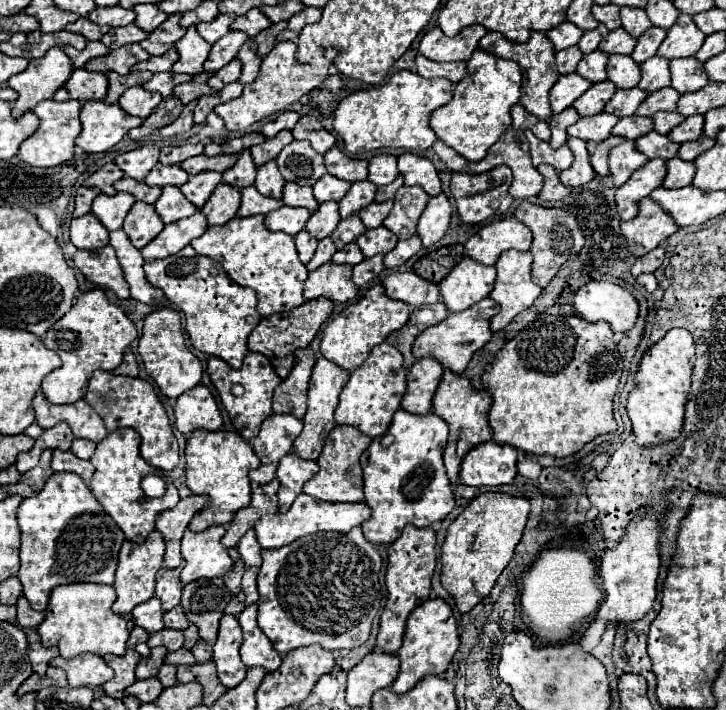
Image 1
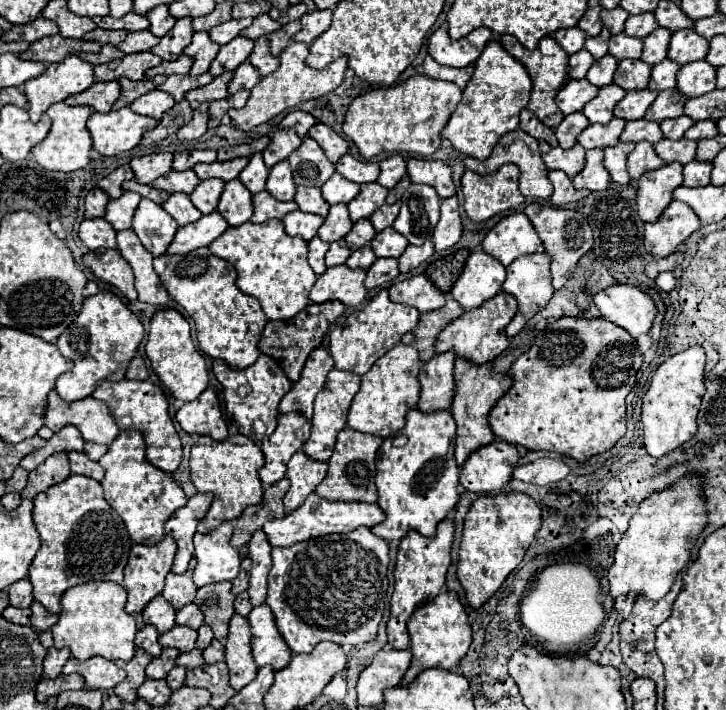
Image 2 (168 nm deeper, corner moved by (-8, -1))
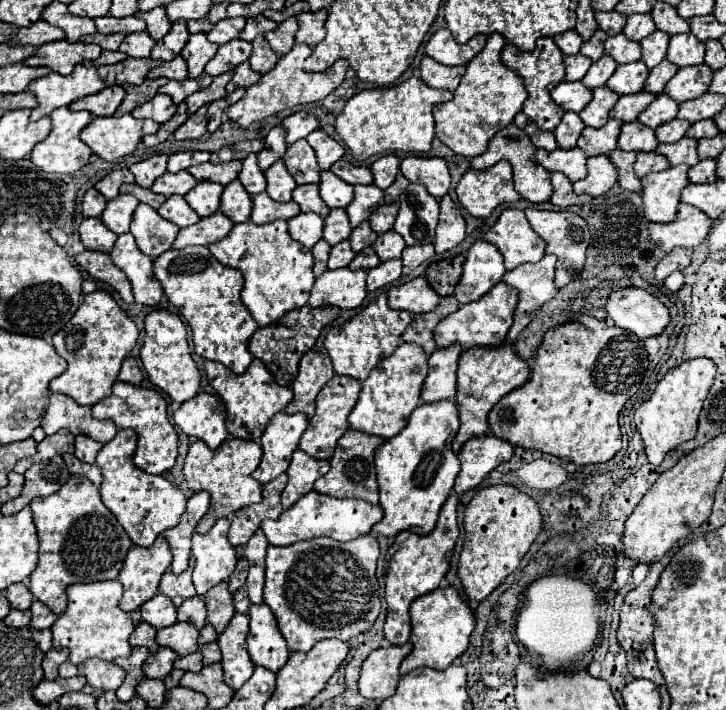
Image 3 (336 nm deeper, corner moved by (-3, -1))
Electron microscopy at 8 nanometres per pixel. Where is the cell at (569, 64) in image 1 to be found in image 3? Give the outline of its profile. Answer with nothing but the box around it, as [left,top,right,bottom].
[563,53,591,81]

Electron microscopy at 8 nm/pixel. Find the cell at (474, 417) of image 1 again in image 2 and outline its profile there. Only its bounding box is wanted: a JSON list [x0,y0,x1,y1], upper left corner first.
[450,359,510,467]

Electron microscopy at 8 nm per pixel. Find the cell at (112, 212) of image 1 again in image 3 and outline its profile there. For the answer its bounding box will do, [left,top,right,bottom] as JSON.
[101,193,139,235]

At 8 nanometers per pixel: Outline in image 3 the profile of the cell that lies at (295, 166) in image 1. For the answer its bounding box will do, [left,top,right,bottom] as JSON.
[283,139,321,185]

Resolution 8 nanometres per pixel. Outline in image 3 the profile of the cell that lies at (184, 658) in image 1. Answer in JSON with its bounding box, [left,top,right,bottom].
[175,651,203,673]

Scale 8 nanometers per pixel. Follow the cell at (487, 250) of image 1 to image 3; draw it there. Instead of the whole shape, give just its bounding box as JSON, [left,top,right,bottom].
[485,209,545,269]

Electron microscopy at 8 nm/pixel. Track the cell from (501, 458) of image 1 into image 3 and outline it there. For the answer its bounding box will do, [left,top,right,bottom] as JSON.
[455,435,513,495]

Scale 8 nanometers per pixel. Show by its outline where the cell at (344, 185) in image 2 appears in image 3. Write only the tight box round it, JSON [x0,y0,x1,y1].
[319,171,353,209]

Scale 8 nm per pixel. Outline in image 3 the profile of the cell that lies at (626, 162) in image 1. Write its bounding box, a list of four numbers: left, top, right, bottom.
[635,153,669,177]

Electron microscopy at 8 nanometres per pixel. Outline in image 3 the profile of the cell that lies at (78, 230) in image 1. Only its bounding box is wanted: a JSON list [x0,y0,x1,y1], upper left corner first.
[79,219,117,253]

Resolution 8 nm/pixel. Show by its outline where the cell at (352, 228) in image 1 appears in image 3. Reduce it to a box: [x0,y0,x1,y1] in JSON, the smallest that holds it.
[349,221,377,253]

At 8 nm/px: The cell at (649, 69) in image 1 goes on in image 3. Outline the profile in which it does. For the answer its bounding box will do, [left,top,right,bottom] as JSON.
[645,59,677,95]

